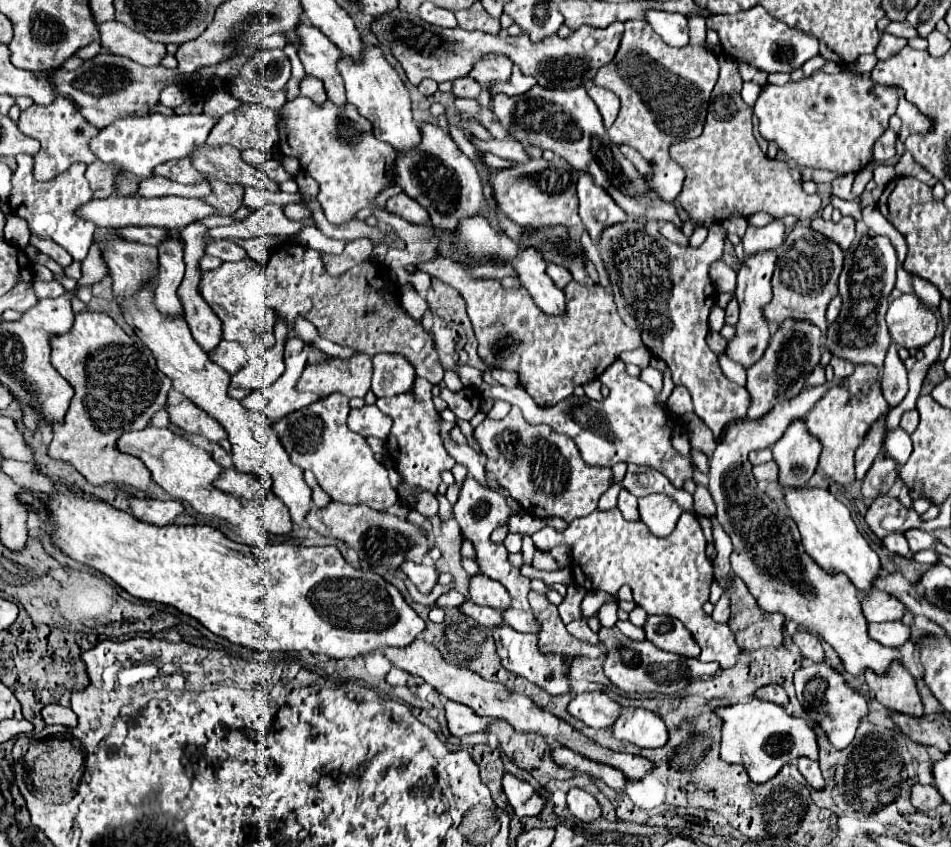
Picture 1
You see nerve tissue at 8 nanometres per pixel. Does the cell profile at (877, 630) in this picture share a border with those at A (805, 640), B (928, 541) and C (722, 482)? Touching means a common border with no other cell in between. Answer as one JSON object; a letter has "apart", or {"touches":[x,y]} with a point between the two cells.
{"A":"apart","B":"apart","C":{"touches":[876,640]}}

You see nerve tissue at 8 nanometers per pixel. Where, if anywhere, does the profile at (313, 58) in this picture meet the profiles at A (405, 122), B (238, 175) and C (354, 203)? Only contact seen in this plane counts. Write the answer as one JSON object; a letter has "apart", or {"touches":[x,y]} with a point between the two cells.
{"A":{"touches":[342,79]},"B":"apart","C":{"touches":[336,104]}}

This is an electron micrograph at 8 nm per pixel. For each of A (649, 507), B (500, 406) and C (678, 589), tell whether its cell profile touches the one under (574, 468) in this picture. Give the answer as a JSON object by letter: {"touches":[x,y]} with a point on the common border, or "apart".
{"A":"apart","B":{"touches":[502,418]},"C":{"touches":[584,516]}}

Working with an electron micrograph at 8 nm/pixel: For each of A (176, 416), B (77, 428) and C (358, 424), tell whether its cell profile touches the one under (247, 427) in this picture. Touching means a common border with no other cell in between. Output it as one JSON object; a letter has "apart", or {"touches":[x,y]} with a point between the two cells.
{"A":{"touches":[208,415]},"B":{"touches":[155,362]},"C":"apart"}

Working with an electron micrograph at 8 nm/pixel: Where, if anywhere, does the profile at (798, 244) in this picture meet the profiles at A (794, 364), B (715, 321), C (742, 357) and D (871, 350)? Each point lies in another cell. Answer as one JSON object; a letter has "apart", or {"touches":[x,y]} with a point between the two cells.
{"A":{"touches":[802,320]},"B":"apart","C":{"touches":[771,295]},"D":{"touches":[841,271]}}

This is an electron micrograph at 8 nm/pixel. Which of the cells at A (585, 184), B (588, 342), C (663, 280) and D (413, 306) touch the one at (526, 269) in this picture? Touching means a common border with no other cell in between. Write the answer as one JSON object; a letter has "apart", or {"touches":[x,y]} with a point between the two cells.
{"A":"apart","B":{"touches":[540,308]},"C":"apart","D":"apart"}

